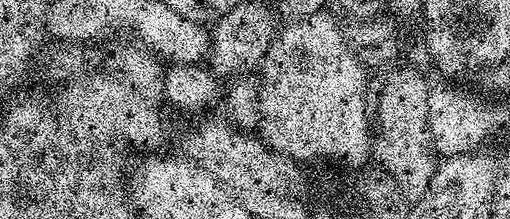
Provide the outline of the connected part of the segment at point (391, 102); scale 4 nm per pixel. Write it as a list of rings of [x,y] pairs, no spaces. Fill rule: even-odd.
[[[392,65],[377,70],[368,80],[366,113],[368,130],[372,136],[370,155],[383,171],[394,177],[404,196],[409,201],[415,201],[426,193],[426,189],[430,189],[430,177],[434,177],[438,162],[430,137],[430,83],[424,80],[423,70],[412,65],[400,66]]]

